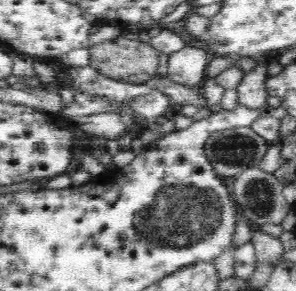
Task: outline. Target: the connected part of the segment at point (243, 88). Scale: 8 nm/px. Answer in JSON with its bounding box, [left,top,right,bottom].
[236,63,270,111]

